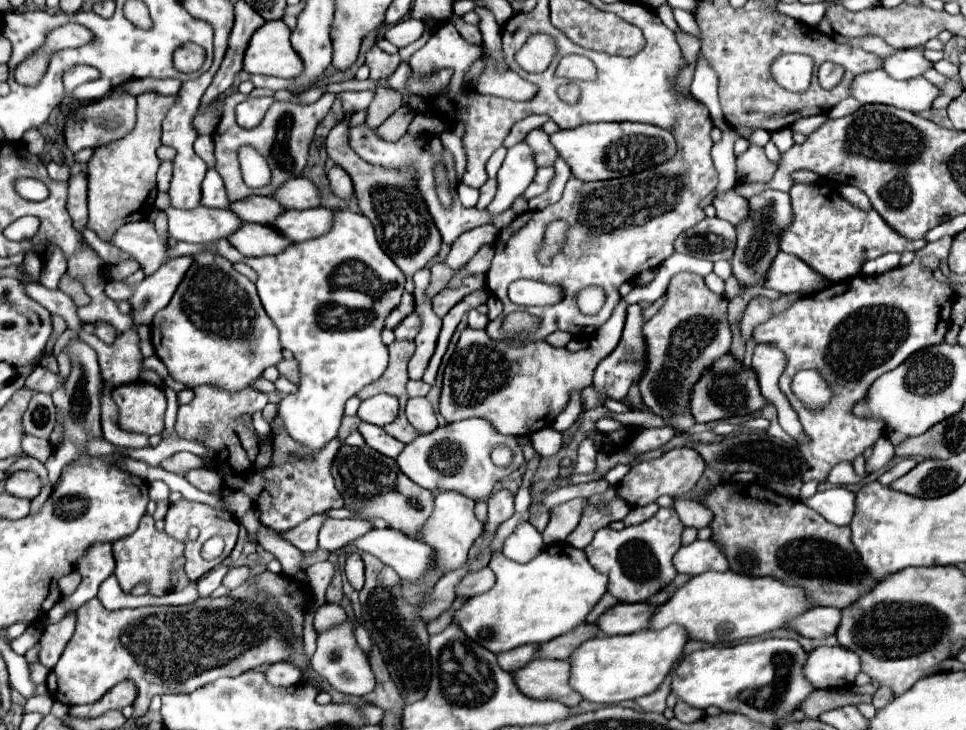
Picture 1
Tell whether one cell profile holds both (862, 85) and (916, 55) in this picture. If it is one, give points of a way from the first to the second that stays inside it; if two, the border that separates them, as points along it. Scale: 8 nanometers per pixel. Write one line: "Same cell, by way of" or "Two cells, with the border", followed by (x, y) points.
Two cells, with the border (883, 69), (887, 71), (887, 74), (890, 74), (893, 78), (896, 78), (897, 80), (910, 80), (911, 78), (918, 78), (919, 76), (923, 76)

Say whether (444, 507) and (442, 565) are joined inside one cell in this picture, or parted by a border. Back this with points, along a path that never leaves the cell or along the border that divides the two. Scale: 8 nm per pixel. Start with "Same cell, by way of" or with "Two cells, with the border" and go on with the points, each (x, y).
Same cell, by way of (442, 536)

